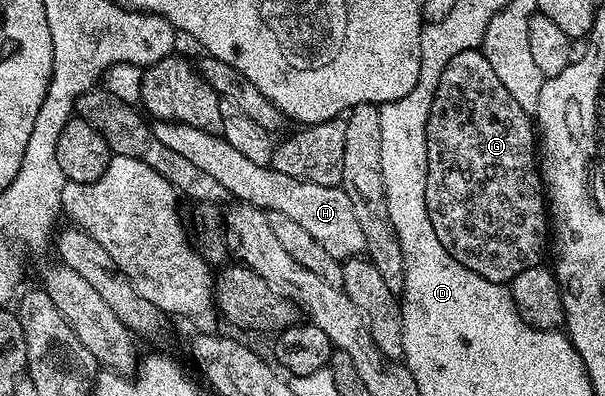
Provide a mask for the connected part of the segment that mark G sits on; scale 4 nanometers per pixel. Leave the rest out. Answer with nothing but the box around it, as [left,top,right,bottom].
[423,49,549,284]

